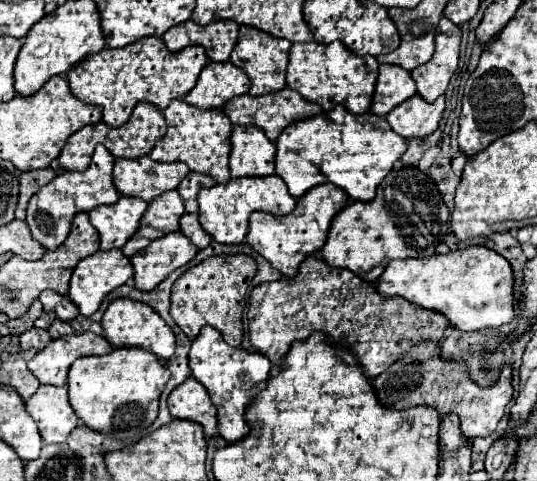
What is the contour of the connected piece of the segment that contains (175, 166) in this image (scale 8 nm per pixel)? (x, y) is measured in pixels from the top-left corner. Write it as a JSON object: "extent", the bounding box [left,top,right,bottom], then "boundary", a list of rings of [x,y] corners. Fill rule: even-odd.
{"extent":[113,155,187,203],"boundary":[[[149,155],[143,159],[115,159],[113,183],[121,195],[151,203],[163,191],[177,189],[187,173],[185,163],[155,163]]]}

